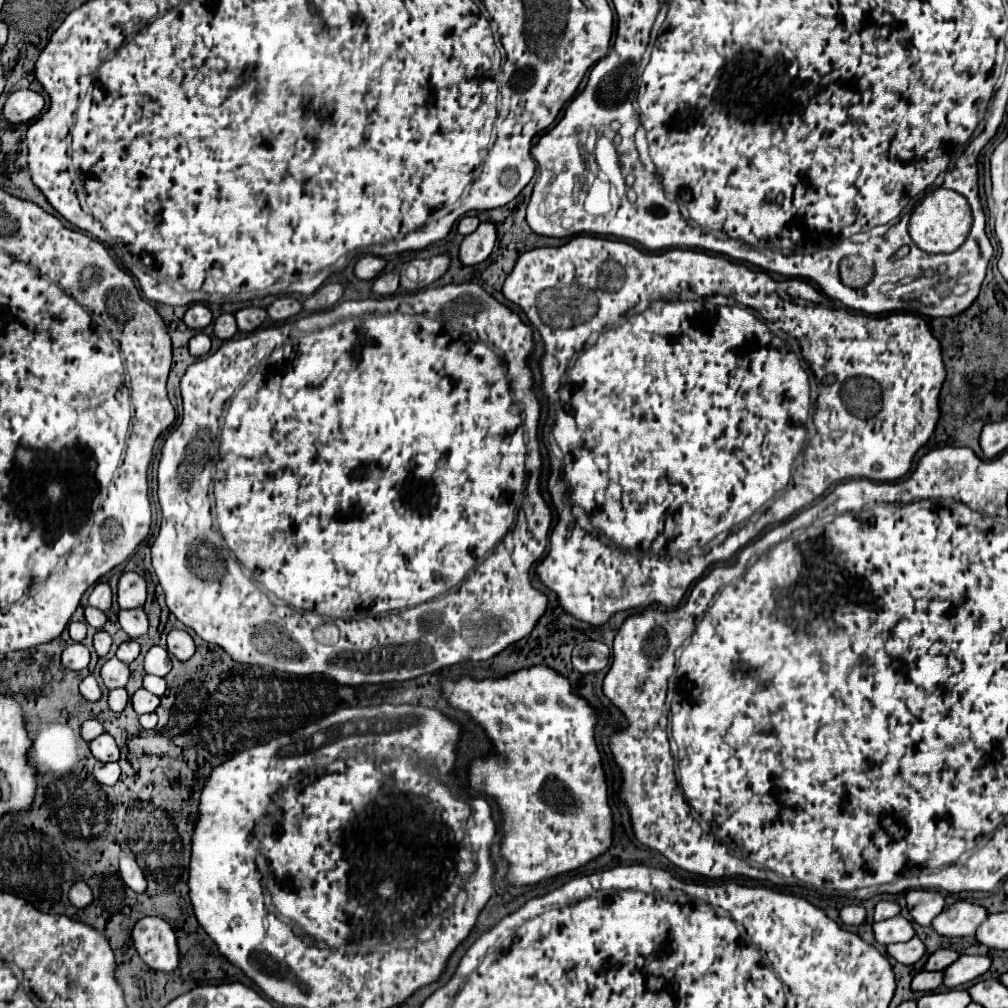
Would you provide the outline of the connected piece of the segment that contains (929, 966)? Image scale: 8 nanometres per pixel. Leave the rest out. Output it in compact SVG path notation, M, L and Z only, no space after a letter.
M936 950L934 954L928 956L928 960L924 964L924 970L944 970L956 958L958 958L958 952L954 952L954 950Z

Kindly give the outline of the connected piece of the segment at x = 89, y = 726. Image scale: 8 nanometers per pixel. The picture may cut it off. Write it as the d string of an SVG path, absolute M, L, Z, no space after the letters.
M86 720L86 722L82 724L82 738L84 738L86 742L94 740L94 738L100 736L102 732L104 732L104 728L102 728L102 724L100 724L98 720Z

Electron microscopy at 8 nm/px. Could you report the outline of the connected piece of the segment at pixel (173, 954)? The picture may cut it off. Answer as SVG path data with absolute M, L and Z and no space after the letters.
M144 916L132 928L134 948L154 970L172 972L178 966L178 946L174 930L160 916Z

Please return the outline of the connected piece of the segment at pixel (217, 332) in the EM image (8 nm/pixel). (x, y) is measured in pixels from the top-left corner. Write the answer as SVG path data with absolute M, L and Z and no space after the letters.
M222 314L214 322L214 336L220 340L230 340L236 334L236 320L232 314Z

